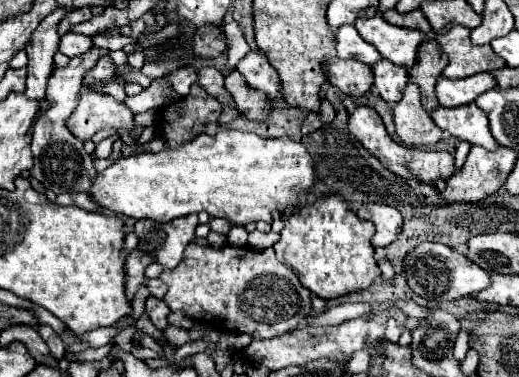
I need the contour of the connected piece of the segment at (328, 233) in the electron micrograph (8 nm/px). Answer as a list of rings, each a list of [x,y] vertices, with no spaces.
[[[327,195],[319,197],[315,203],[303,203],[301,211],[289,211],[283,217],[283,223],[281,239],[273,247],[277,259],[289,265],[301,285],[317,297],[333,299],[353,291],[363,291],[381,275],[371,245],[375,225],[359,219],[339,195]]]

